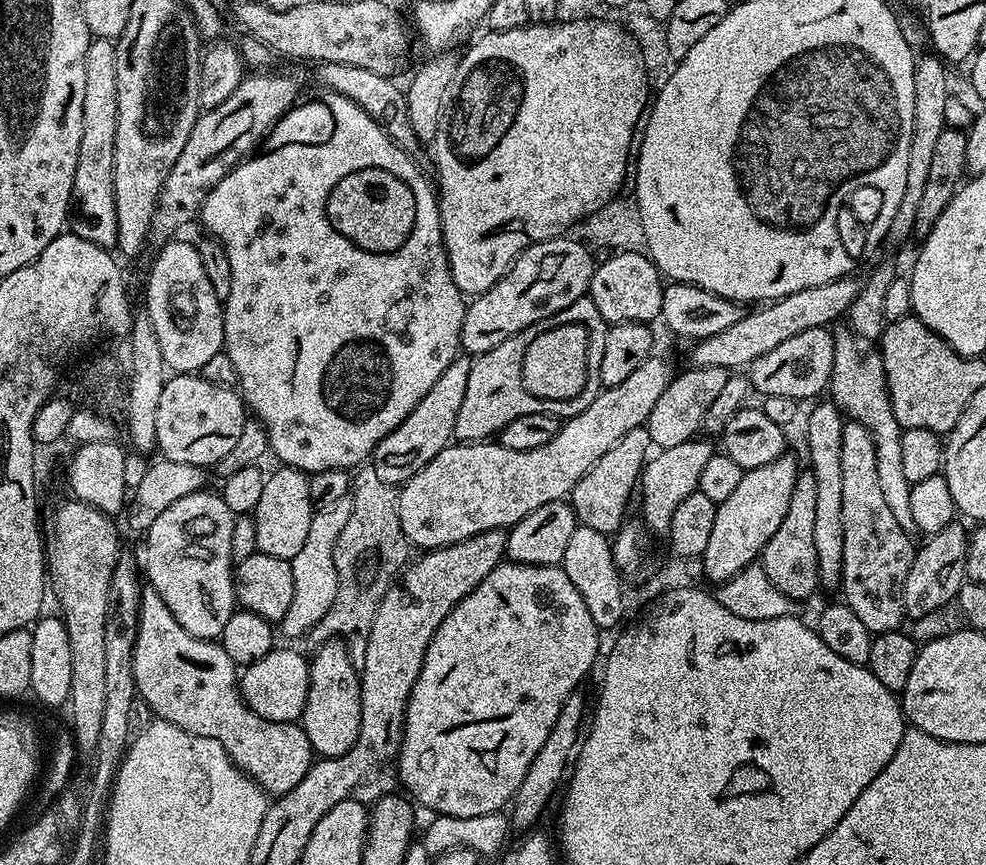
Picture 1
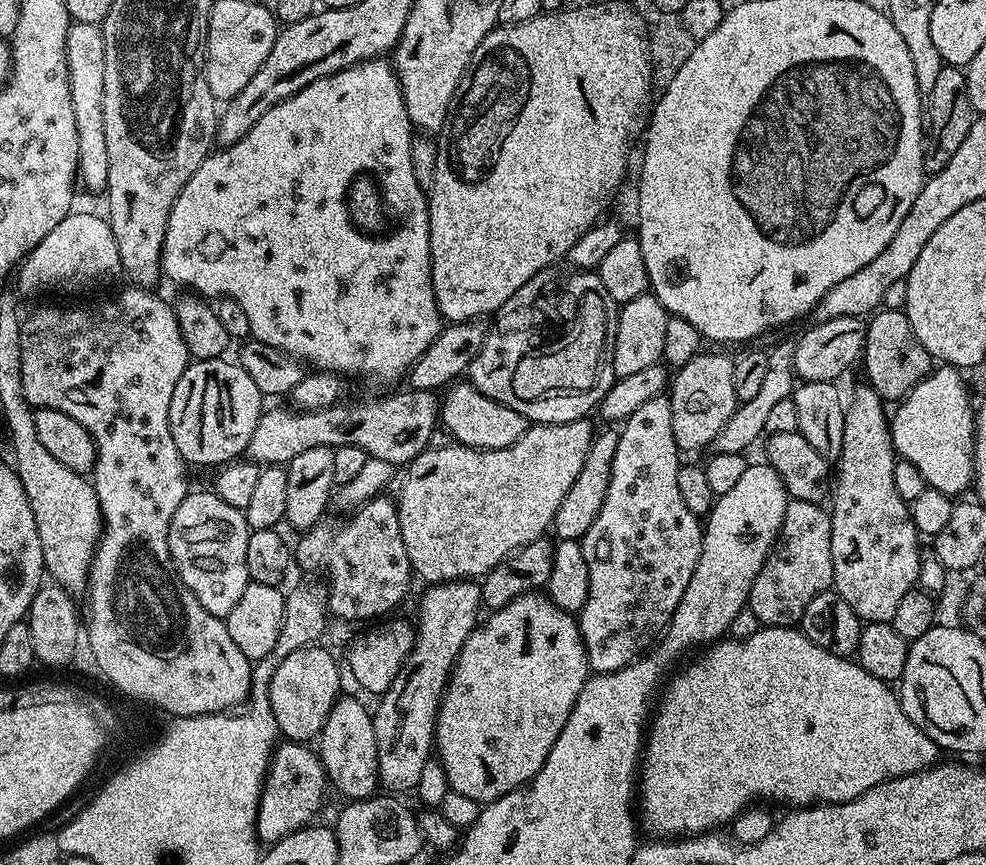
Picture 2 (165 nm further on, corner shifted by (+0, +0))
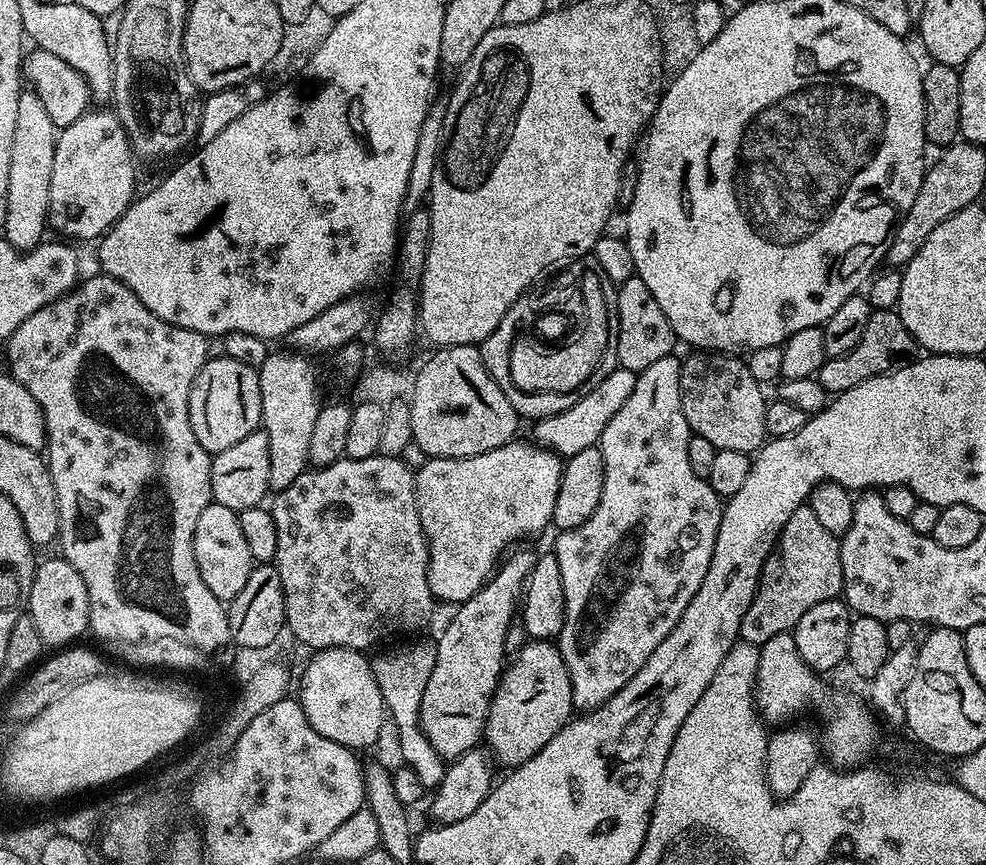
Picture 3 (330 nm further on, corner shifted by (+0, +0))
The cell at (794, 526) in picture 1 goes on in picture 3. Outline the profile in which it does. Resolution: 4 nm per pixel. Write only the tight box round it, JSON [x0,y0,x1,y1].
[740,506,844,646]

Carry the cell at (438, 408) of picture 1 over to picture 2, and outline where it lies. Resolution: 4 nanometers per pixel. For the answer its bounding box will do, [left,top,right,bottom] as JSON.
[246,391,438,466]

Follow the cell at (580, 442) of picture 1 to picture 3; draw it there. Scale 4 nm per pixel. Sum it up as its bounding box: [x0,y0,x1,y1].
[415,442,561,606]

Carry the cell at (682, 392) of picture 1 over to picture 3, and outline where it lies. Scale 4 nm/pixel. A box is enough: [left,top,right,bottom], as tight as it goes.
[680,350,766,453]

